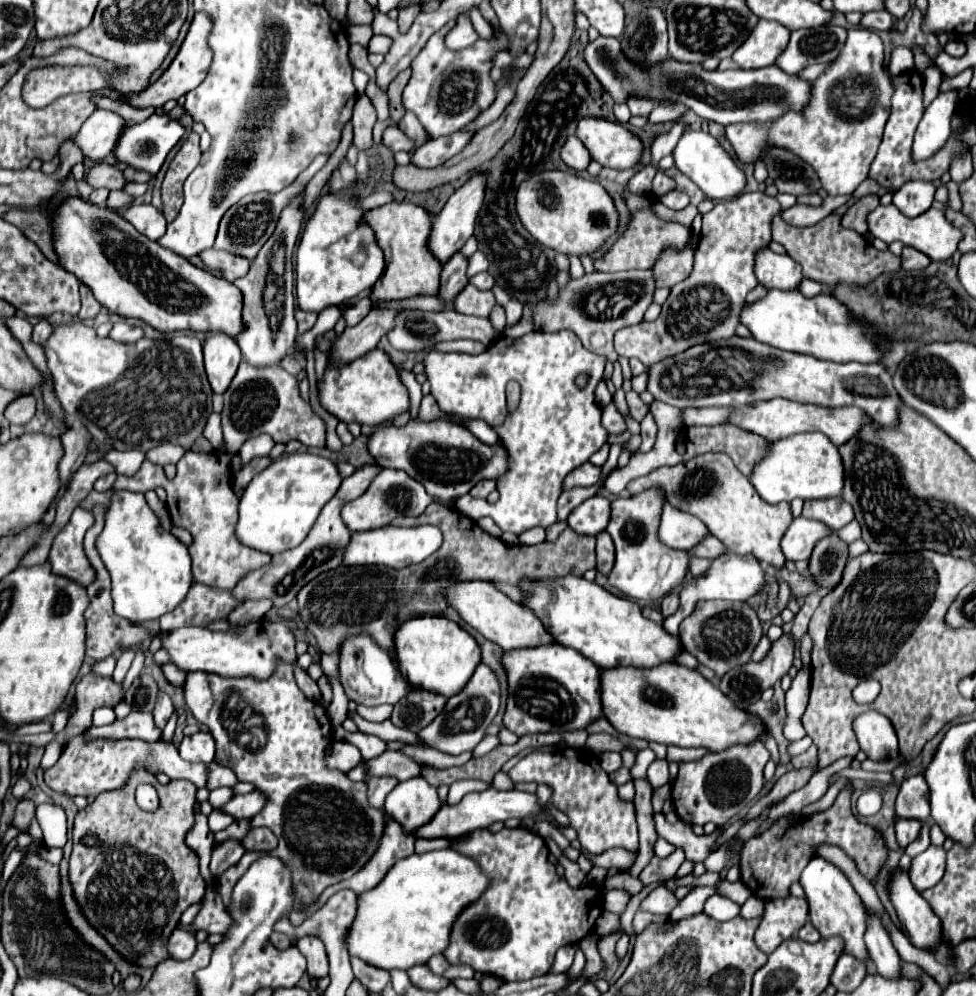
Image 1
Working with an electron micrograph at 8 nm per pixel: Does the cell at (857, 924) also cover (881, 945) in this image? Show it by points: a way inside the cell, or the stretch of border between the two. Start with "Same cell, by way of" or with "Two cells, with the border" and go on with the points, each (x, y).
Two cells, with the border (868, 910), (870, 920), (866, 936), (864, 936), (864, 938), (868, 950), (870, 950), (871, 961), (873, 962), (875, 971)

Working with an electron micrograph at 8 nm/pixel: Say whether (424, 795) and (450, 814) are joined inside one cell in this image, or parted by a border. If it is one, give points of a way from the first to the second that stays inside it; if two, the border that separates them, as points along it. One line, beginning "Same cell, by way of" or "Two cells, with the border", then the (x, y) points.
Two cells, with the border (414, 833), (417, 827), (420, 827), (421, 825), (425, 825), (425, 823), (428, 823), (435, 816), (435, 813), (439, 811), (441, 805), (443, 804)

